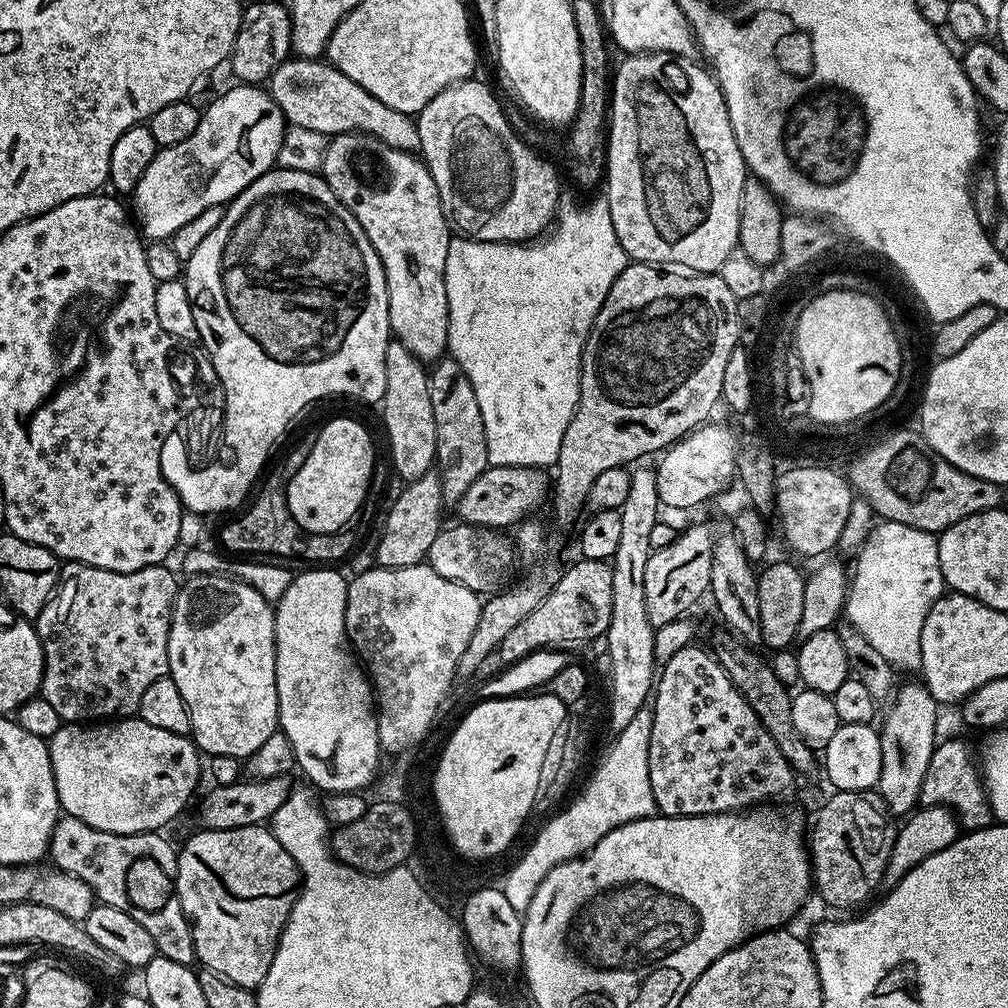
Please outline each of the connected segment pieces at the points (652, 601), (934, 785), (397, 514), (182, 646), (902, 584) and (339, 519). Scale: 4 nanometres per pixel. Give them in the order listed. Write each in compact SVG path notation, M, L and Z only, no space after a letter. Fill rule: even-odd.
M696 524L693 528L686 529L677 540L670 541L665 548L657 547L653 551L652 557L646 562L646 614L653 628L658 629L681 619L703 596L705 599L709 591L708 583L713 554L714 532L711 532L704 524Z
M941 739L937 743L935 750L932 751L930 766L926 766L926 774L922 778L919 803L925 808L939 804L949 808L964 830L990 828L994 824L992 807L988 801L988 792L984 789L974 748L964 740Z
M435 471L427 472L422 478L407 481L403 487L384 516L384 529L376 544L375 563L381 568L405 568L425 563L430 546L434 538L438 538L442 527L440 515L444 512L446 501L439 475Z
M233 575L189 576L176 589L176 601L172 607L172 625L170 626L170 642L168 643L168 675L172 677L174 686L178 686L182 694L182 702L186 702L186 710L190 714L192 730L191 739L197 749L209 757L218 755L246 758L270 738L278 730L280 711L278 710L278 694L276 693L276 614L273 605L268 602L252 585L237 580Z
M881 519L866 538L862 550L855 557L856 572L851 573L848 585L847 621L862 632L870 642L890 662L895 669L919 671L922 658L922 626L926 614L934 606L939 596L945 595L946 585L940 573L938 562L938 539L933 533L918 530L914 526L902 526L902 522Z
M336 416L324 425L319 425L318 440L307 455L297 472L292 472L287 481L286 497L288 510L293 519L300 520L312 529L331 529L337 525L346 526L353 523L356 511L368 492L368 483L372 480L372 436L356 420L348 416Z

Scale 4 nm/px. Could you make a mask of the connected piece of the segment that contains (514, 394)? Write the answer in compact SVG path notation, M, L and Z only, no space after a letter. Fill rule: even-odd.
M568 194L561 195L560 203L557 204L554 213L554 227L543 238L537 238L531 242L497 242L494 240L473 240L471 238L452 239L448 247L448 253L446 254L446 274L444 275L446 278L446 302L448 303L447 351L450 353L451 359L456 360L458 366L462 366L466 378L470 378L470 382L474 386L474 395L478 397L478 407L482 410L482 422L486 426L486 450L488 451L489 465L530 466L531 468L543 468L545 470L551 469L555 465L558 458L558 450L562 450L562 434L566 434L566 426L570 426L570 418L575 414L576 407L578 406L578 398L580 397L580 359L584 353L584 343L594 326L594 318L598 314L598 310L602 310L602 302L606 302L606 294L610 294L610 286L614 286L614 278L618 278L618 274L622 274L622 270L629 262L630 257L624 253L622 246L618 242L618 234L614 234L614 218L610 218L610 206L607 199L604 198L592 200L589 204L583 204L582 201L575 200L574 197L568 196Z

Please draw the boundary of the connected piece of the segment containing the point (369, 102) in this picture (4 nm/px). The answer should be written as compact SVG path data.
M289 58L282 61L267 81L267 91L284 112L285 121L293 128L318 130L329 138L344 132L365 132L376 136L386 146L401 148L403 152L415 153L420 146L418 126L415 119L404 112L390 110L386 102L378 102L370 90L362 90L358 82L346 78L338 70L320 58Z

